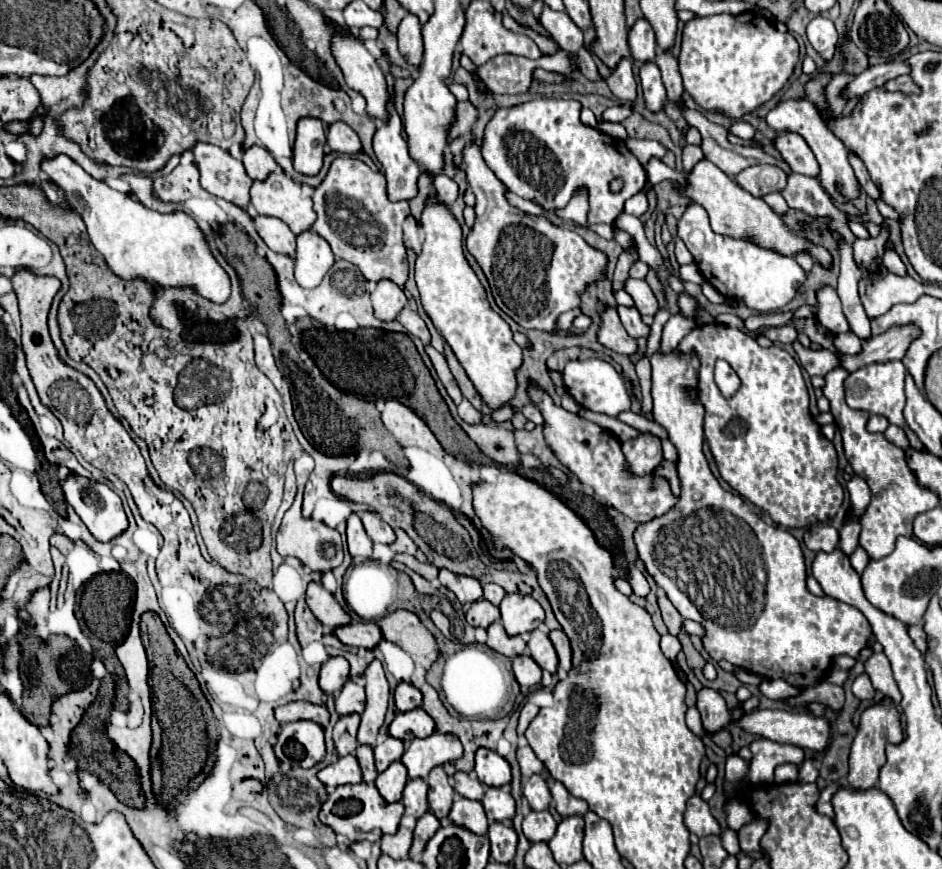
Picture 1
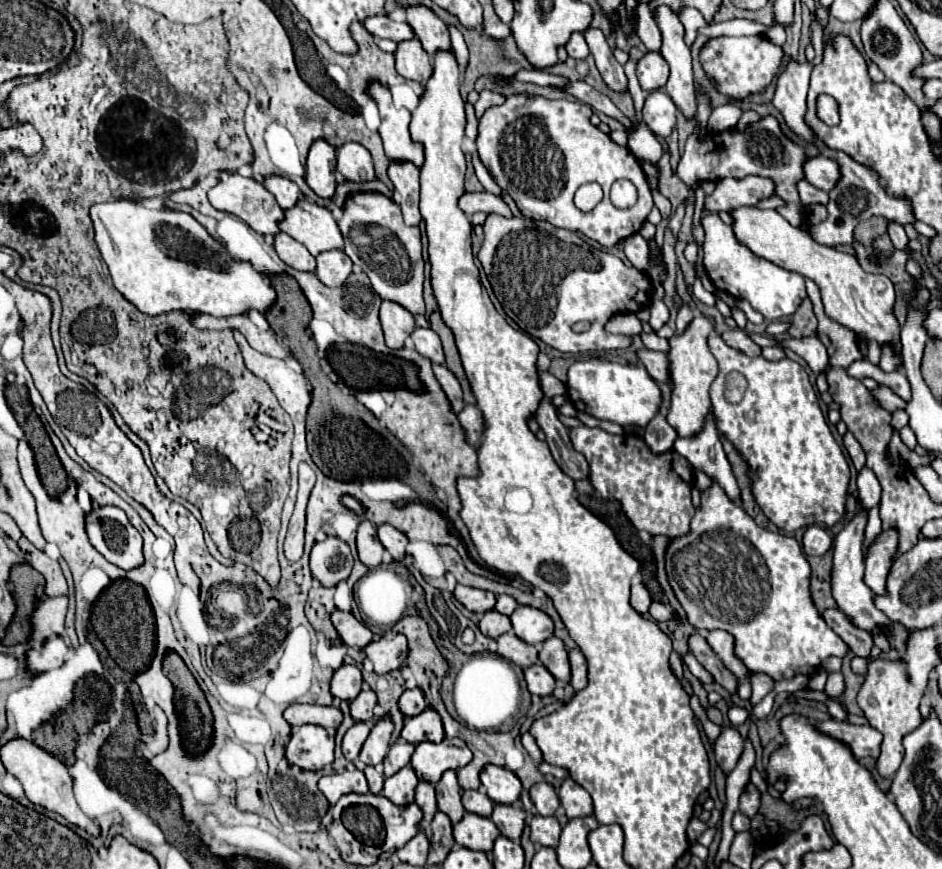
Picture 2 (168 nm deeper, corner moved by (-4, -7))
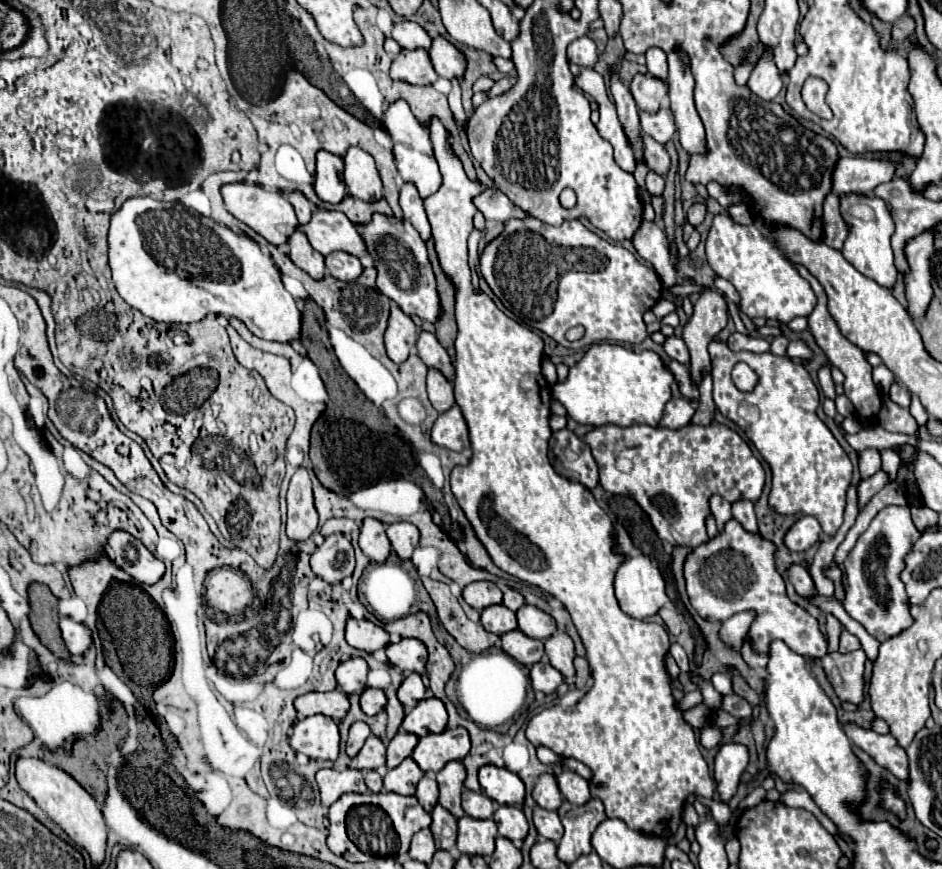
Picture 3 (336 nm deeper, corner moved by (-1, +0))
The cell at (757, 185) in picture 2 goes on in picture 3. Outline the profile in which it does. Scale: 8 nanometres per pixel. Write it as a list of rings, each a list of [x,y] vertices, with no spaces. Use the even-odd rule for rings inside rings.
[[[693,204],[689,210],[687,210],[687,222],[691,226],[699,226],[705,218],[705,212],[707,212],[707,206],[705,204]]]

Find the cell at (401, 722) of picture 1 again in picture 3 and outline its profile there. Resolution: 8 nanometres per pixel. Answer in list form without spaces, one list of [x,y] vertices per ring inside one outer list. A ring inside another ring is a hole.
[[[437,698],[421,700],[403,720],[401,728],[405,732],[417,734],[419,738],[429,732],[443,732],[447,728],[447,710],[445,704]]]

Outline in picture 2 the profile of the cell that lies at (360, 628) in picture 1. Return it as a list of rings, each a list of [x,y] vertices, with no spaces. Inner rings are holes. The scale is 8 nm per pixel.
[[[396,633],[392,639],[380,637],[372,641],[372,645],[364,647],[366,657],[372,661],[376,673],[388,673],[394,669],[400,669],[406,659],[406,637],[402,633]]]

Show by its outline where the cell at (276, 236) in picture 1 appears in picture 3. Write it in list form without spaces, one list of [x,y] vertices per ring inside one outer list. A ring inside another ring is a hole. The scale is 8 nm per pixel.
[[[295,232],[289,238],[289,258],[293,260],[295,266],[299,266],[301,270],[305,270],[311,278],[321,280],[327,274],[325,268],[325,256],[319,254],[317,250],[313,250],[313,246],[309,246],[309,240],[305,238],[305,232]]]

